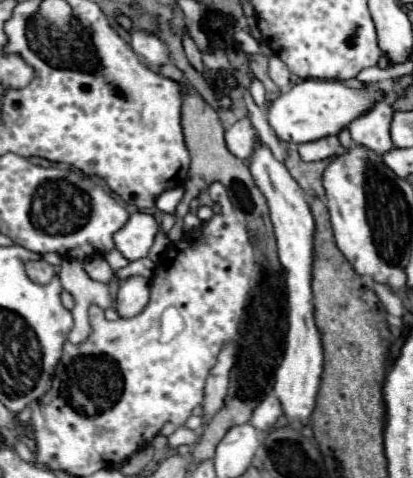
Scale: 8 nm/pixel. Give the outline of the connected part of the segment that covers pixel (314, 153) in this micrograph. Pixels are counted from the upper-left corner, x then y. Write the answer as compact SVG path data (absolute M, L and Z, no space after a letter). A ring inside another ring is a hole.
M325 137L319 141L299 145L299 155L303 161L323 161L331 159L341 151L341 143L337 137Z

